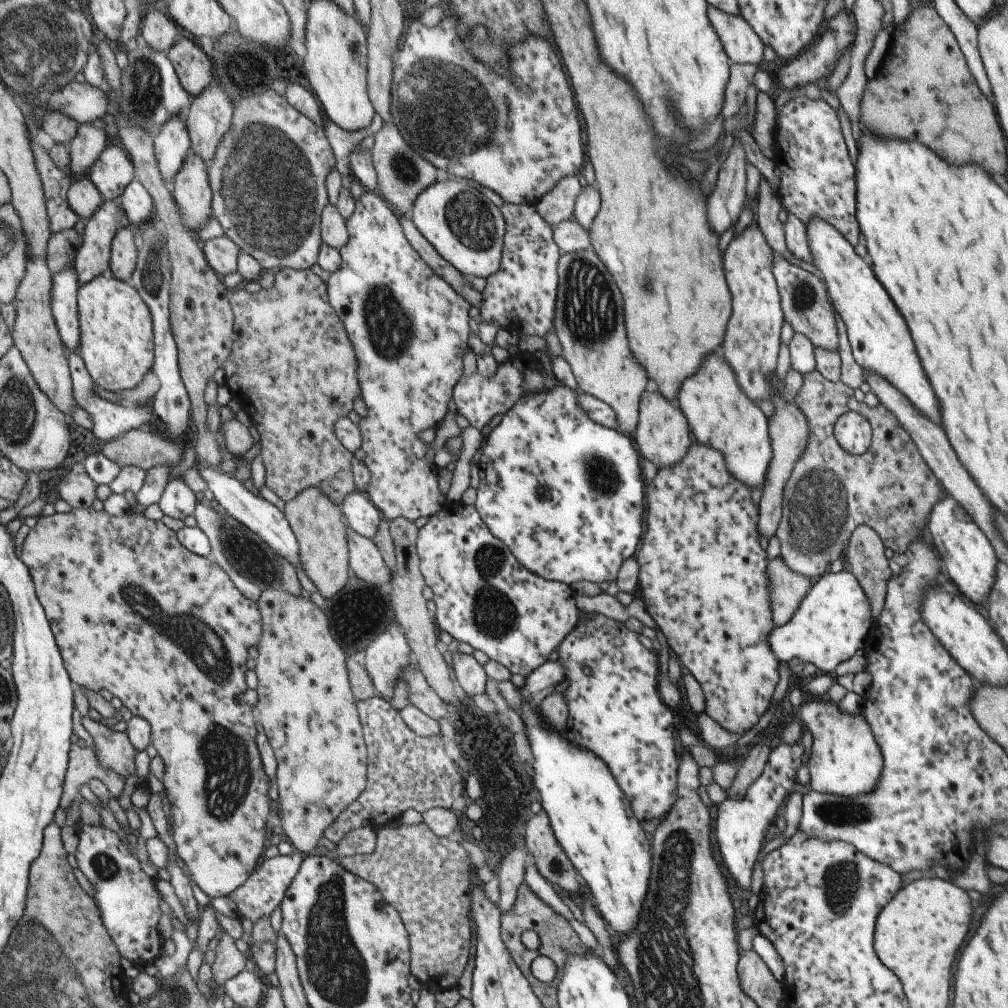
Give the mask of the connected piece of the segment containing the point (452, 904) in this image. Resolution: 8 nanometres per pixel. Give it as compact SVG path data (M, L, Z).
M423 822L414 825L399 824L397 827L385 825L376 830L375 850L371 854L340 857L337 862L339 866L343 866L343 870L371 882L379 890L383 904L389 904L397 910L407 932L411 976L415 976L422 987L432 992L455 988L467 964L471 938L469 868L472 868L472 862L459 843L435 836Z

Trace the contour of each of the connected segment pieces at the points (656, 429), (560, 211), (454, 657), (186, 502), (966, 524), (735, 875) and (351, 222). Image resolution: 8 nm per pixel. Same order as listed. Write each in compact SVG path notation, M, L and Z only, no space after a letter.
M645 390L640 396L638 417L634 429L633 440L635 440L641 461L647 460L647 462L655 464L657 469L677 464L685 456L685 452L692 442L688 424L683 414L679 412L679 408L673 407L653 390L651 392Z
M576 175L559 178L555 186L537 200L534 208L550 227L554 227L573 214L575 199L579 191L580 186Z
M455 652L451 654L451 664L457 682L467 696L471 697L484 693L487 680L485 670L471 654Z
M177 476L168 481L156 504L165 516L183 520L194 512L198 500L199 495L190 490L181 476Z
M945 496L933 504L933 508L929 511L929 518L926 520L926 526L933 538L939 559L943 562L946 578L955 584L960 595L969 604L973 606L985 604L989 590L995 582L995 564L998 560L993 554L989 540L973 524L971 516L951 496Z
M779 743L770 749L767 762L761 770L761 774L747 786L743 798L731 800L727 798L717 806L717 818L715 820L715 840L719 848L718 862L725 876L731 876L733 882L741 890L749 889L751 869L757 858L757 854L763 843L768 838L776 816L782 810L786 795L789 796L796 786L796 773L801 766L803 747Z
M365 189L361 196L357 200L354 200L353 212L349 218L344 219L344 225L346 226L348 240L338 249L340 265L335 272L329 273L329 278L327 276L325 284L329 306L331 306L337 318L341 320L347 338L349 338L349 342L353 346L353 352L357 362L356 376L357 384L359 384L359 394L361 394L361 399L363 400L363 404L365 404L365 410L367 410L367 414L363 418L353 417L361 434L361 450L365 454L363 456L363 464L369 470L369 484L365 488L365 495L373 503L373 506L377 508L381 517L386 518L388 521L395 518L405 518L413 523L413 520L419 518L419 516L421 518L425 518L425 516L430 517L442 506L447 504L445 494L442 494L438 488L437 469L435 465L431 465L425 460L427 444L419 440L419 432L433 427L435 423L443 419L447 411L447 403L452 399L453 386L461 378L461 360L467 350L470 349L469 344L467 344L467 335L470 332L467 312L471 304L465 298L461 298L441 276L437 276L421 260L417 252L411 248L410 242L407 242L401 226L399 226L399 221L393 213L393 209L376 191L371 192L371 190Z

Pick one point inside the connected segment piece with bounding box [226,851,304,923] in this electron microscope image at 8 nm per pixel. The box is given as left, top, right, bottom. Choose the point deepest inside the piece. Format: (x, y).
(259, 895)

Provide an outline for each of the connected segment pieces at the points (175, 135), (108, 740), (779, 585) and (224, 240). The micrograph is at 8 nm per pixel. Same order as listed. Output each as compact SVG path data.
M183 115L171 116L152 139L157 170L164 182L170 185L189 154L189 136L185 130Z
M81 717L81 724L91 738L91 749L97 762L119 774L125 781L134 771L133 760L137 750L131 746L125 732L112 731L103 724Z
M781 556L769 561L765 566L765 576L767 588L771 588L769 606L773 627L783 626L795 614L799 601L811 588L810 578L789 570Z
M225 235L221 238L211 238L211 240L203 242L201 250L205 260L221 280L223 276L235 272L239 250L235 243L231 242Z

